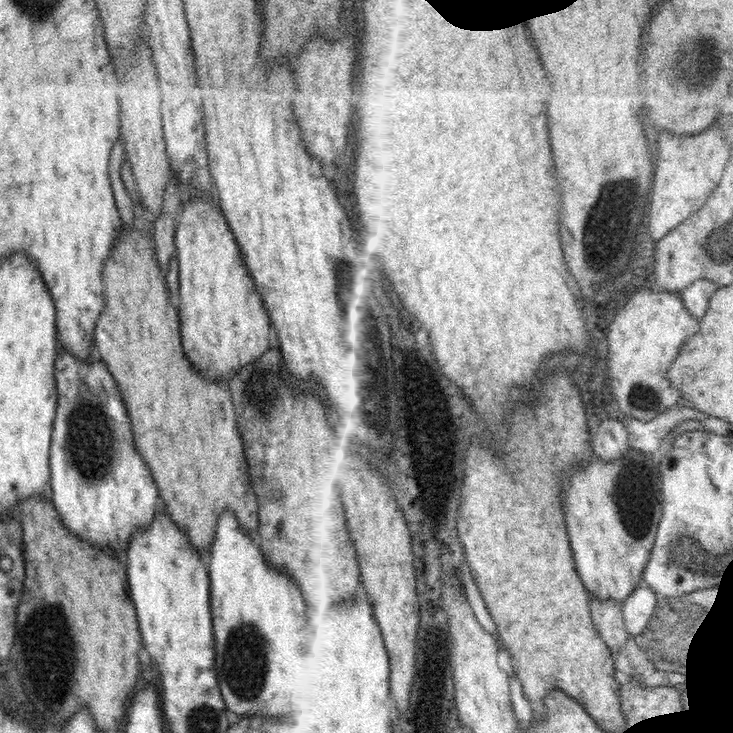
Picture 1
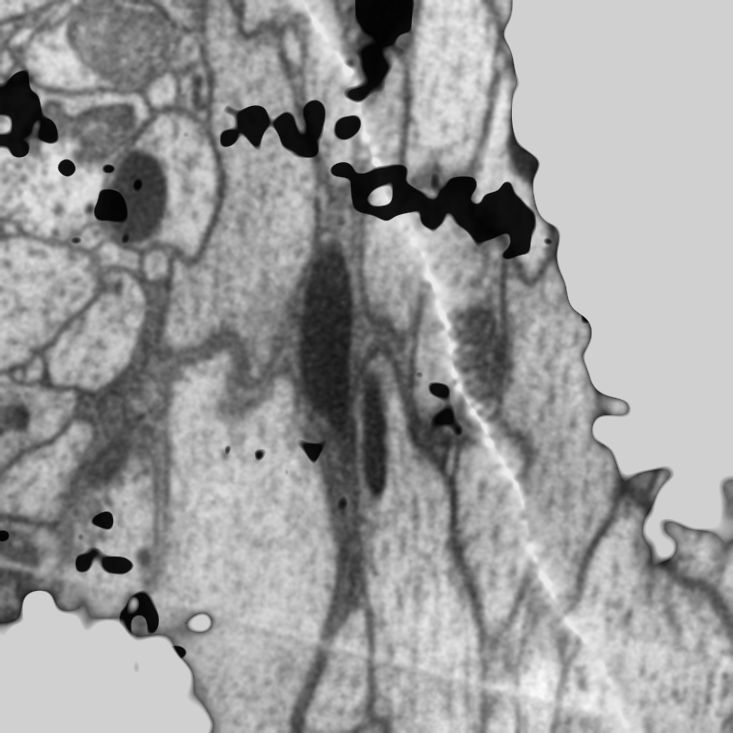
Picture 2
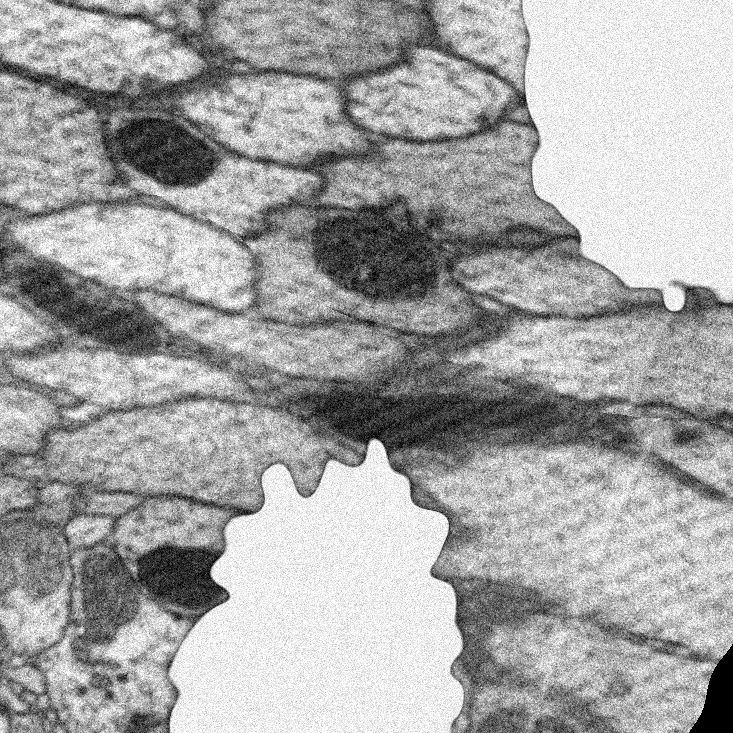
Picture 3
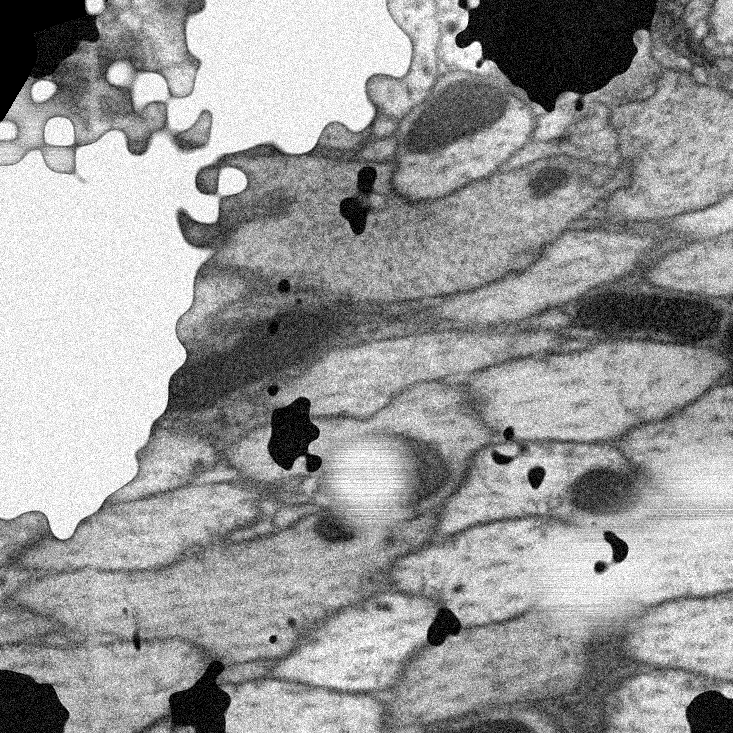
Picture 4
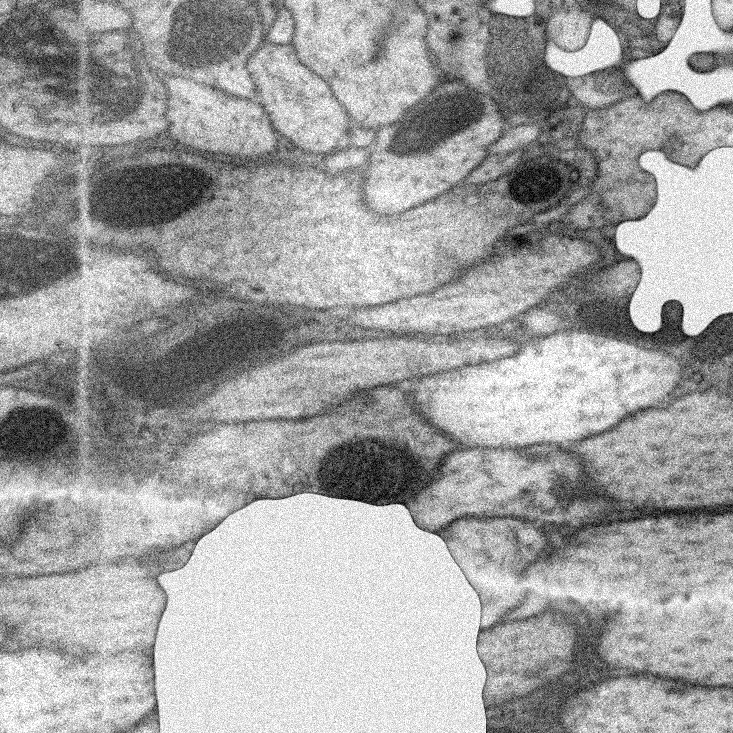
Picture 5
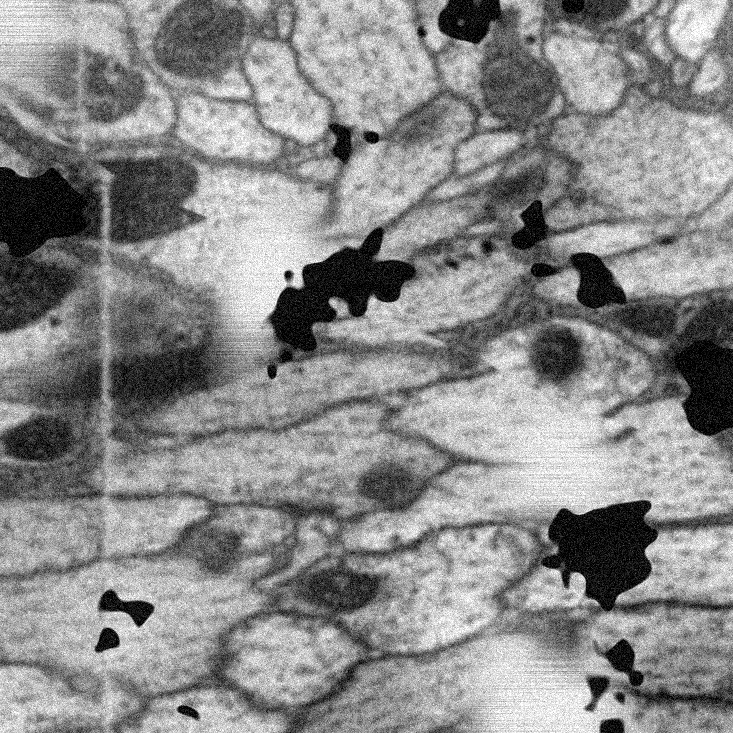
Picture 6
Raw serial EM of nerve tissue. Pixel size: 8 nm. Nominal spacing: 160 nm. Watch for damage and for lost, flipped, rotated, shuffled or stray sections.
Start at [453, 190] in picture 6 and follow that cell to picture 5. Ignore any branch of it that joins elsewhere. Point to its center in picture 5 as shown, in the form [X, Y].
[497, 167]

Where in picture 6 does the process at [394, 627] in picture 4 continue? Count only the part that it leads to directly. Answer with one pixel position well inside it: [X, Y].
[285, 659]

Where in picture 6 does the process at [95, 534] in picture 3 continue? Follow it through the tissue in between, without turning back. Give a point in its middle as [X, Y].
[480, 150]

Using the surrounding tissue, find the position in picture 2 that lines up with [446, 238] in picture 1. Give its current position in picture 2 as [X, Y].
[268, 478]

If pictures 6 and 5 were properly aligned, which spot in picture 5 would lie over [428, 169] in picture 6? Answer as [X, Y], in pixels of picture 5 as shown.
[432, 174]

